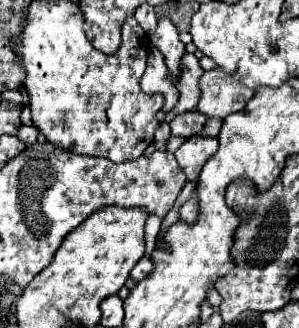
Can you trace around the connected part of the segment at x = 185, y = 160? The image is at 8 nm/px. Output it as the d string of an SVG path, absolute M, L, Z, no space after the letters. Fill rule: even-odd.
M193 136L193 138L187 138L185 144L175 152L175 158L189 182L193 182L197 186L203 164L217 152L217 148L219 148L217 138Z

